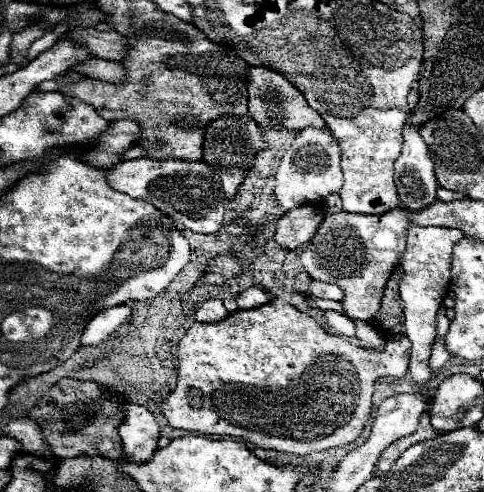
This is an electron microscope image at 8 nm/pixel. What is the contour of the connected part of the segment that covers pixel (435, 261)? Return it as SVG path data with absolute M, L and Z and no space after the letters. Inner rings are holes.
M410 226L406 236L406 252L402 254L400 266L404 270L404 278L400 282L400 298L404 300L404 326L406 336L412 342L408 378L410 382L422 386L418 394L432 398L432 390L426 388L432 372L428 368L430 350L436 338L436 312L450 288L450 270L452 270L452 248L458 240L464 238L464 232L458 228L420 228Z

